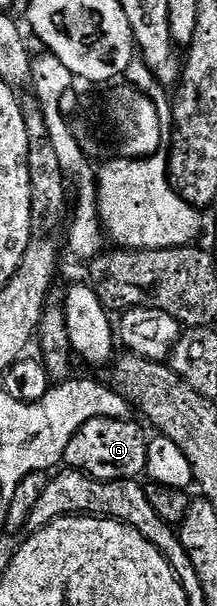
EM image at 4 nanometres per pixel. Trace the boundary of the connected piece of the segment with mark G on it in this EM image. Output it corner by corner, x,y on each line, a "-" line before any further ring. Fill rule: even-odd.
96,418
84,422
68,442
65,463
75,472
82,472
97,480
138,480
146,471
148,462
148,436
133,419
113,420

